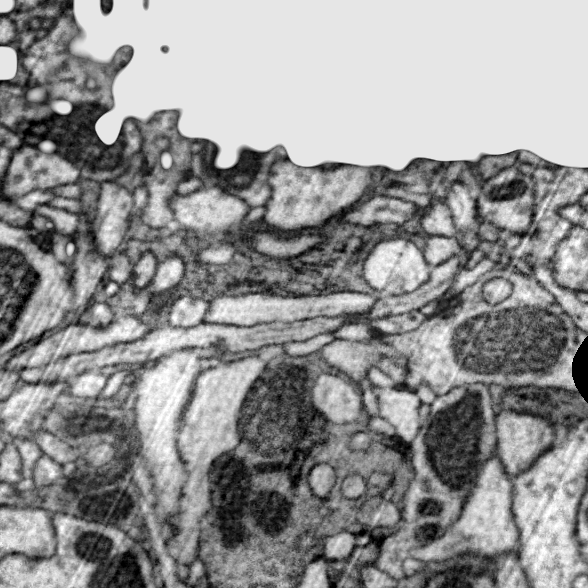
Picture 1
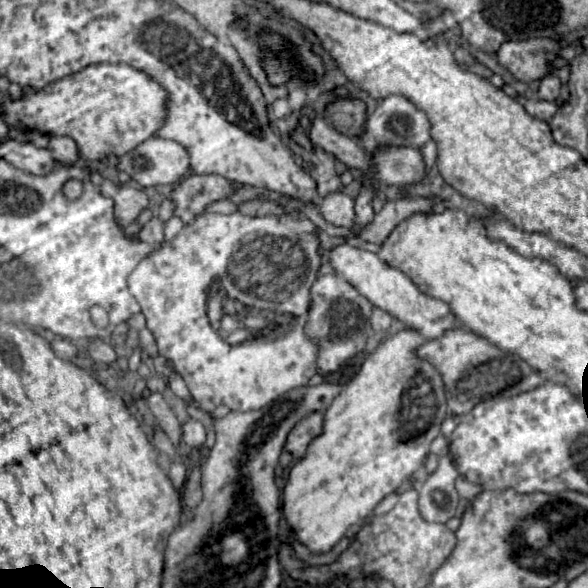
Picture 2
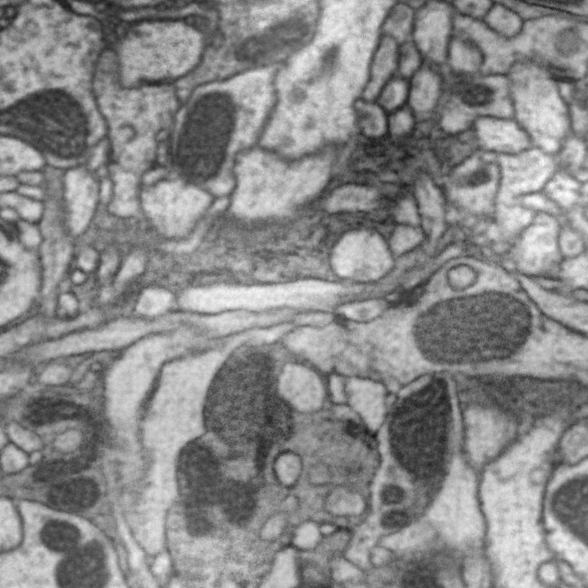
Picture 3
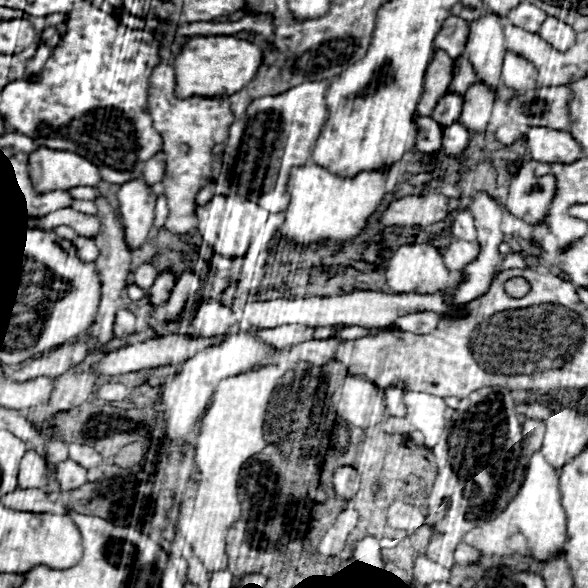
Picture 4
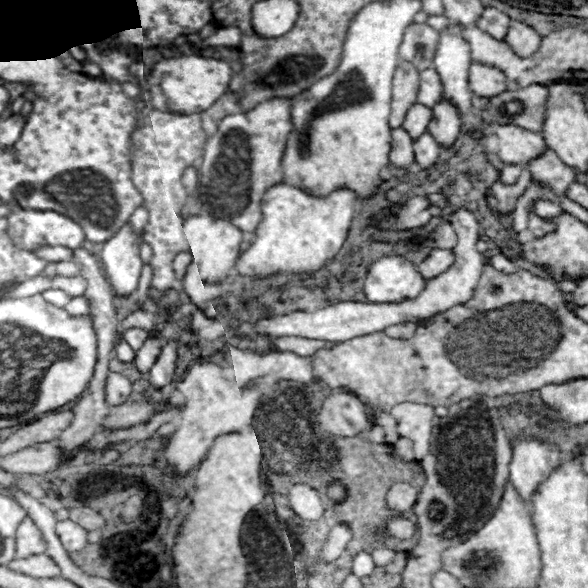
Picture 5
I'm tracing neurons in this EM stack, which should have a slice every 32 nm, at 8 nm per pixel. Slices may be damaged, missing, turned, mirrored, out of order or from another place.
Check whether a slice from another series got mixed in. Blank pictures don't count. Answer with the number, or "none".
2

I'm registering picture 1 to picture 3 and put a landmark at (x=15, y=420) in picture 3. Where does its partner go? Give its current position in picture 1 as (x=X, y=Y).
(x=49, y=432)

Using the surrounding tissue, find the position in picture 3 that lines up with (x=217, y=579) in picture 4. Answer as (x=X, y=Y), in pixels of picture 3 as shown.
(x=157, y=564)

